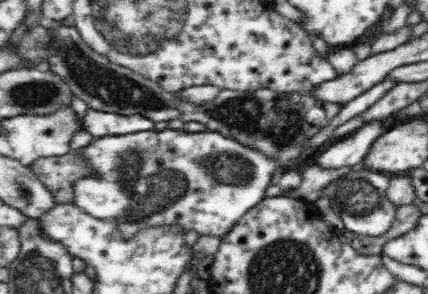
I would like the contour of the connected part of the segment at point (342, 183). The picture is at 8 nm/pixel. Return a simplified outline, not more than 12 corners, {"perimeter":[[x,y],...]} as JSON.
{"perimeter":[[357,167],[321,196],[348,236],[383,237],[398,206],[389,178]]}

